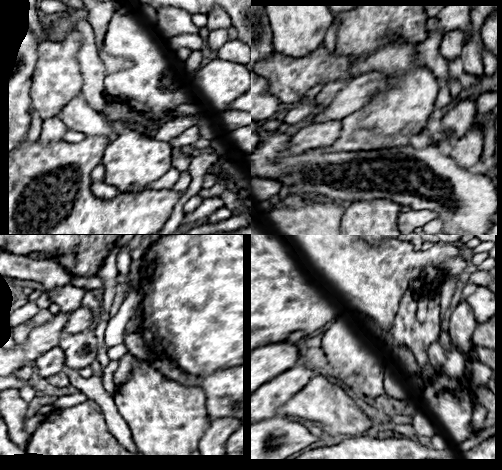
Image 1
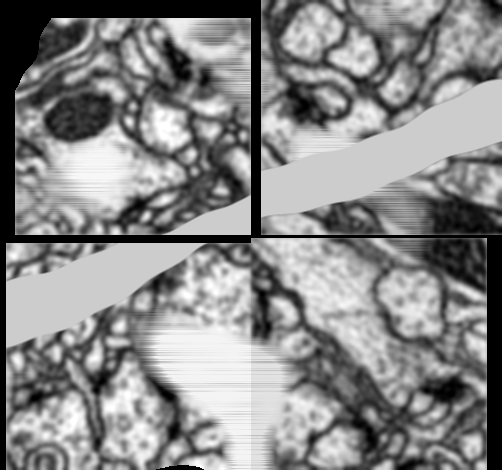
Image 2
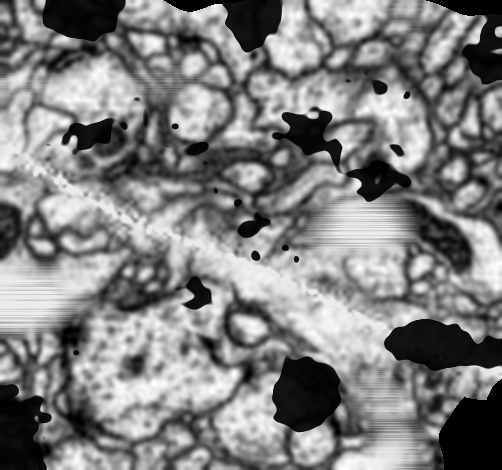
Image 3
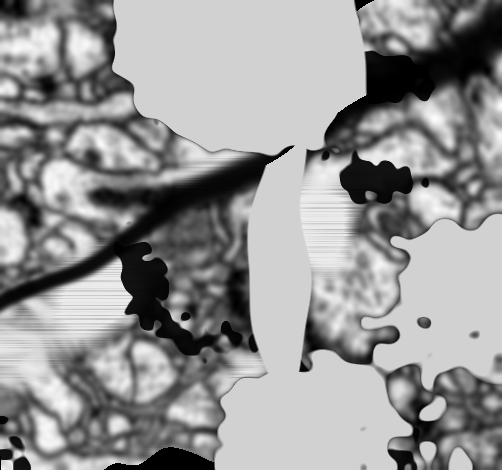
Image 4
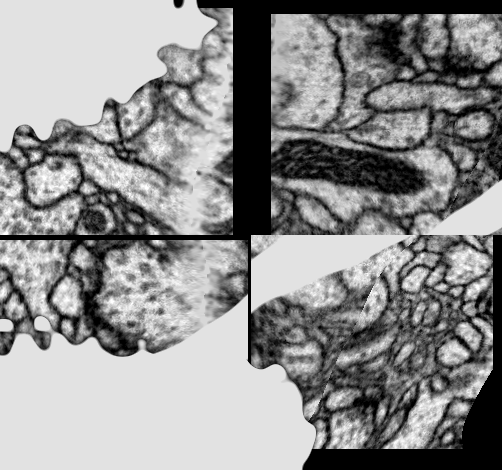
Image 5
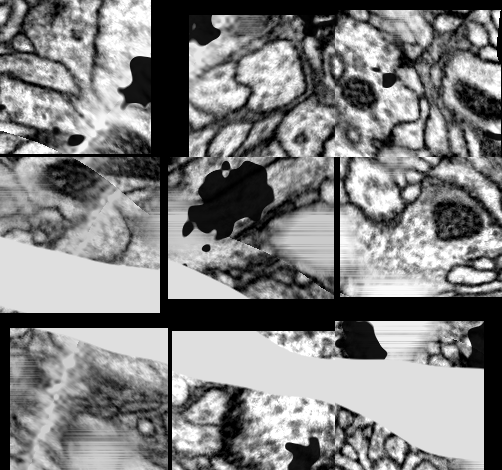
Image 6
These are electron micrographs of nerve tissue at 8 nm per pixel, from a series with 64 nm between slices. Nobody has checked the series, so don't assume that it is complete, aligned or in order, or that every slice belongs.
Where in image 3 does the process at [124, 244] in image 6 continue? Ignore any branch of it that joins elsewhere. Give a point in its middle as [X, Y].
[378, 267]

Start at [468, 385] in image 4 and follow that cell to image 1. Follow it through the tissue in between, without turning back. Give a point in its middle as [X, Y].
[80, 348]

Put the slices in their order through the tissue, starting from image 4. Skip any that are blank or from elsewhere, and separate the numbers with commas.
4, 5, 6, 2, 1, 3

